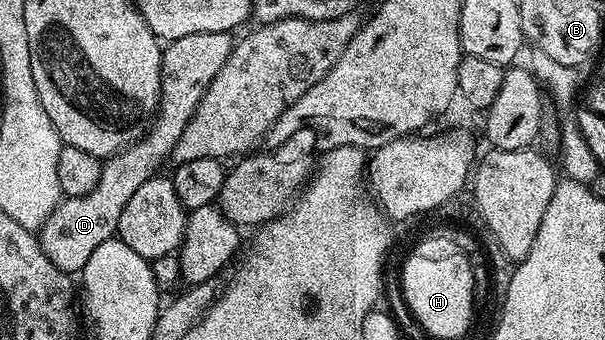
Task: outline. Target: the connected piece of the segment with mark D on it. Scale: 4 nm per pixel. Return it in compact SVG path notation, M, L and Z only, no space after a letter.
M225 31L188 33L188 37L171 39L163 46L162 96L150 130L137 142L103 162L100 181L92 193L84 193L84 197L63 198L37 232L38 242L52 265L67 273L81 272L97 247L117 236L124 205L128 205L132 193L136 193L144 181L155 178L158 166L170 159L176 141L180 141L180 133L184 133L184 125L188 125L208 85L212 85L212 77L224 69L224 61L228 61L235 44L235 40L230 38Z

